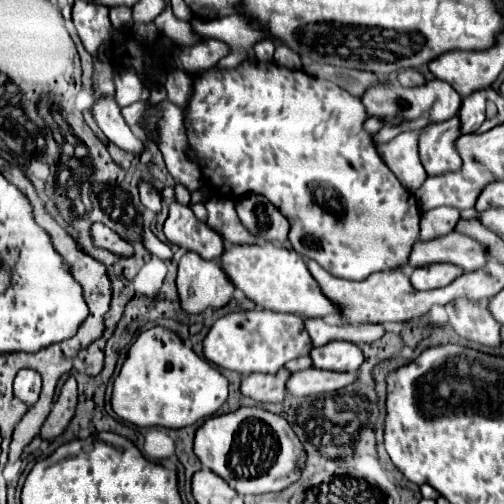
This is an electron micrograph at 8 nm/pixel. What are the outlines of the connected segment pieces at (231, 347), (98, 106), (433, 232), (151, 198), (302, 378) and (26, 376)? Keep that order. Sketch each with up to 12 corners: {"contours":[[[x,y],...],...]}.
{"contours":[[[296,314],[220,316],[204,356],[240,374],[276,374],[312,340]],[[98,100],[92,116],[100,130],[126,152],[142,154],[116,100]],[[460,210],[422,212],[420,240],[452,232]],[[140,182],[138,192],[142,204],[160,212],[162,198],[150,182]],[[306,368],[290,376],[292,396],[334,392],[356,372]],[[20,370],[14,396],[34,406],[40,394],[40,374]]]}

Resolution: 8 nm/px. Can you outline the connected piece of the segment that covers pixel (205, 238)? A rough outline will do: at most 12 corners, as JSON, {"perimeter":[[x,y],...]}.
{"perimeter":[[174,200],[164,222],[172,244],[220,260],[224,238]]}

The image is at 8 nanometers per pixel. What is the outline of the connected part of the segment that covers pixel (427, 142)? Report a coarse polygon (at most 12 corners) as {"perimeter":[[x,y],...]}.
{"perimeter":[[454,116],[420,132],[420,160],[428,176],[458,172],[461,135]]}

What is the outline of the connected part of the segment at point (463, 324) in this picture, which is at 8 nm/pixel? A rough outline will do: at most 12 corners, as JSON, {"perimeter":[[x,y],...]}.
{"perimeter":[[468,300],[446,304],[448,322],[466,340],[502,346],[500,326]]}

